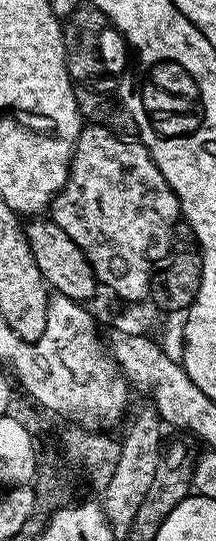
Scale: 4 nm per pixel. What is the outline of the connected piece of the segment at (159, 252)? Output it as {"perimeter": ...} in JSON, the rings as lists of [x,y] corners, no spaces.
{"perimeter":[[[85,124],[73,146],[69,178],[51,203],[51,221],[59,224],[59,228],[79,244],[102,287],[110,286],[117,290],[125,304],[137,304],[150,297],[155,267],[168,259],[171,249],[169,237],[174,237],[179,207],[175,192],[167,180],[163,180],[163,172],[159,172],[153,157],[140,141],[123,139],[112,134],[106,126]]]}

